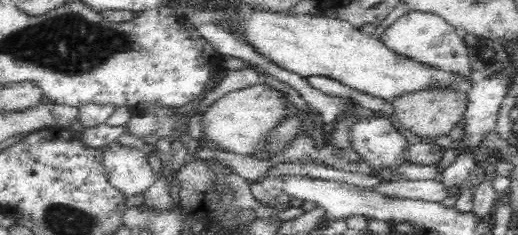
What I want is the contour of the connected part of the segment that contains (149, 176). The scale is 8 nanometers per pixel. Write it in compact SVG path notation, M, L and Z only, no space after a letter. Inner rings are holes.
M118 140L108 143L103 151L103 165L109 182L125 197L143 194L157 177L142 151L122 146Z

